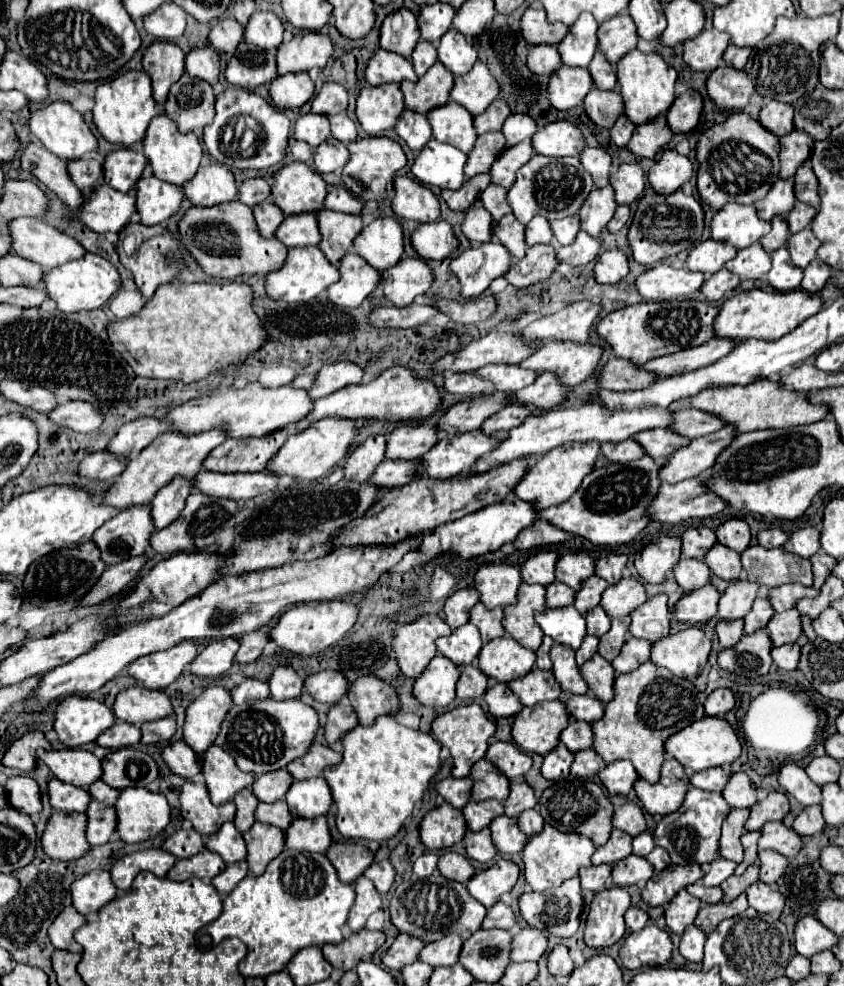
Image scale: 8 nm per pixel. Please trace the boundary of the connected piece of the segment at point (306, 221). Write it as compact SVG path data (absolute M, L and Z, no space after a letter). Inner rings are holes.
M293 214L283 220L275 236L287 246L311 246L321 242L321 232L315 214Z

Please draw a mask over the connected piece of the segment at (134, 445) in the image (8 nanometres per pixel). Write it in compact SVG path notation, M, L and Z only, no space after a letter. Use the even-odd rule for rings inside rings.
M137 418L119 428L119 432L107 444L107 452L117 458L129 458L133 452L141 452L149 446L159 434L167 432L169 426L157 418Z

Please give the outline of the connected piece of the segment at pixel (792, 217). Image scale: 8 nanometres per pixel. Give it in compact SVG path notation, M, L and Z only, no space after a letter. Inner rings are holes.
M797 202L795 208L789 212L787 216L787 224L789 224L789 232L791 234L797 234L799 230L807 228L811 224L811 220L815 218L817 214L817 208L811 206L811 204L803 204L803 202Z

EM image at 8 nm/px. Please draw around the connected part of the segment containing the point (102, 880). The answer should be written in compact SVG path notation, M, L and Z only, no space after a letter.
M89 872L73 882L71 896L75 910L83 916L89 916L99 912L107 902L111 902L117 896L117 888L109 872Z

